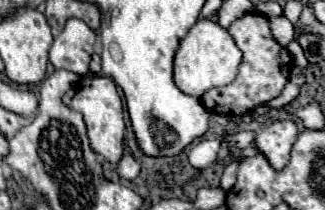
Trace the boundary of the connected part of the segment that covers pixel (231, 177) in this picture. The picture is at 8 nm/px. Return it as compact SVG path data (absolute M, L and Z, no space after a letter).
M231 162L229 166L225 166L223 176L221 176L221 190L223 192L229 192L233 188L233 184L237 180L237 166L239 166L237 162Z

